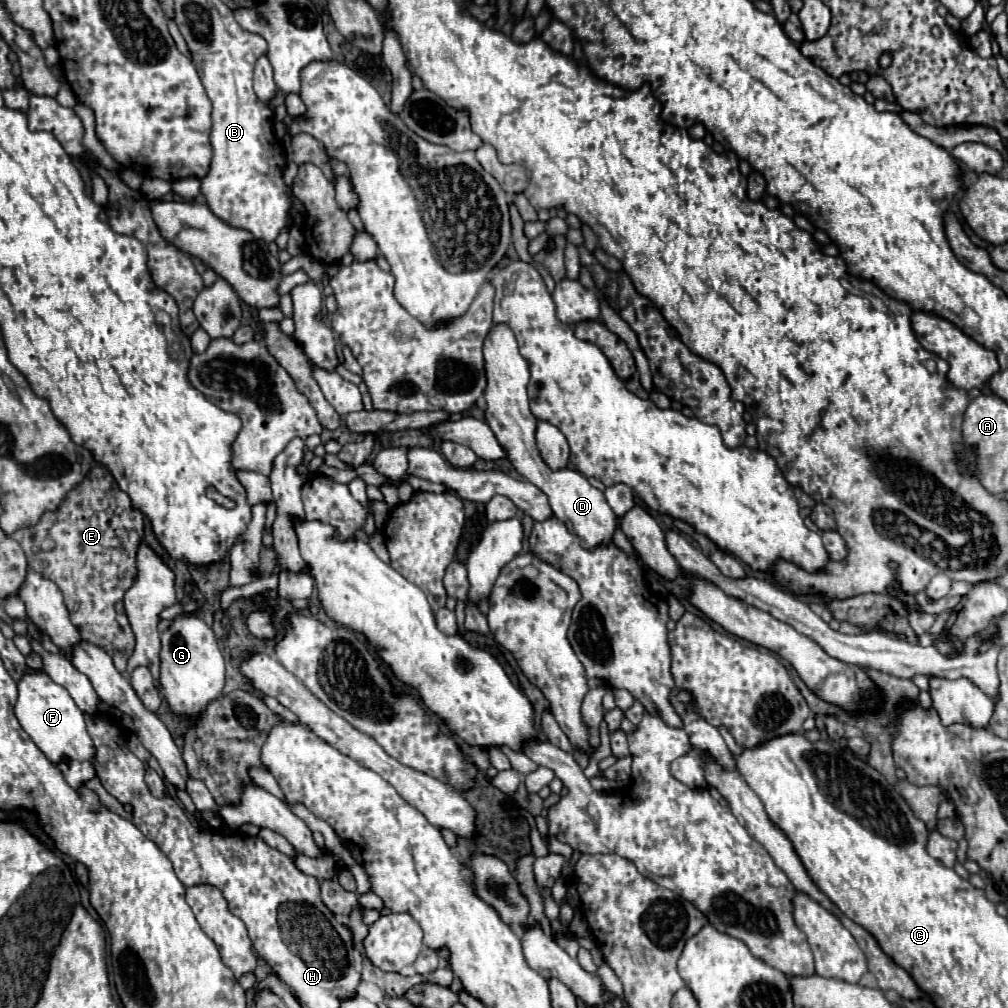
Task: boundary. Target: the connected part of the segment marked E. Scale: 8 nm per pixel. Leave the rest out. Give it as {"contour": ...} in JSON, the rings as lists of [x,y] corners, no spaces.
{"contour":[[[93,465],[89,475],[67,495],[61,511],[55,511],[53,515],[41,515],[39,523],[31,527],[21,527],[13,533],[13,539],[25,551],[29,567],[43,577],[55,581],[57,587],[63,591],[71,623],[79,629],[81,637],[85,637],[85,641],[93,641],[93,645],[101,645],[121,673],[125,671],[127,661],[135,649],[135,637],[123,609],[123,595],[137,577],[135,563],[137,549],[143,543],[143,529],[143,515],[131,507],[129,497],[117,487],[111,473],[103,465]]]}

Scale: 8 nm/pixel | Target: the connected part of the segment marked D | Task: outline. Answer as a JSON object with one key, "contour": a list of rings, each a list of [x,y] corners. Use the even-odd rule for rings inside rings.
{"contour":[[[495,325],[485,339],[483,345],[485,355],[485,371],[487,371],[487,389],[485,389],[485,419],[497,437],[499,445],[505,449],[511,465],[517,469],[521,477],[539,487],[547,497],[553,509],[553,515],[569,525],[569,531],[579,537],[585,549],[593,549],[593,545],[601,545],[601,541],[613,541],[613,531],[617,527],[617,515],[605,501],[605,495],[589,485],[589,481],[575,469],[557,469],[553,471],[541,457],[535,441],[537,417],[529,409],[527,383],[531,375],[531,365],[525,357],[521,357],[513,331],[507,325]]]}

